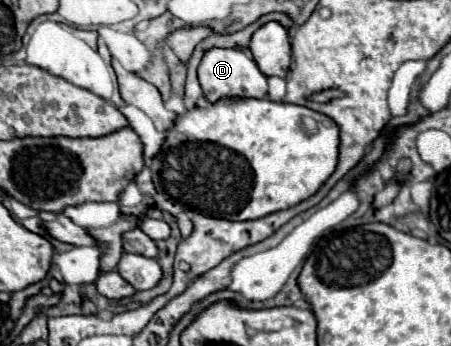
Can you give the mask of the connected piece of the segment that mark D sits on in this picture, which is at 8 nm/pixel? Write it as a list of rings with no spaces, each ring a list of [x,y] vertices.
[[[232,48],[208,50],[198,66],[198,80],[206,100],[212,104],[226,98],[264,98],[268,92],[266,76],[258,70],[248,50],[232,50]]]

